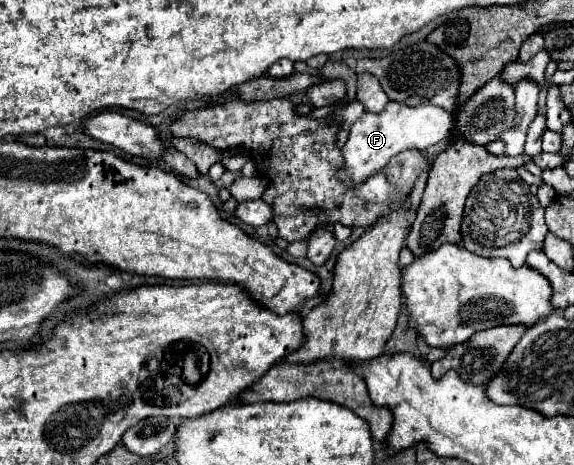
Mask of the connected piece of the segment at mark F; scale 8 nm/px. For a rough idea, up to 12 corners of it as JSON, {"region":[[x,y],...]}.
{"region":[[388,102],[364,112],[340,148],[336,178],[356,188],[402,150],[452,128],[438,106]]}

